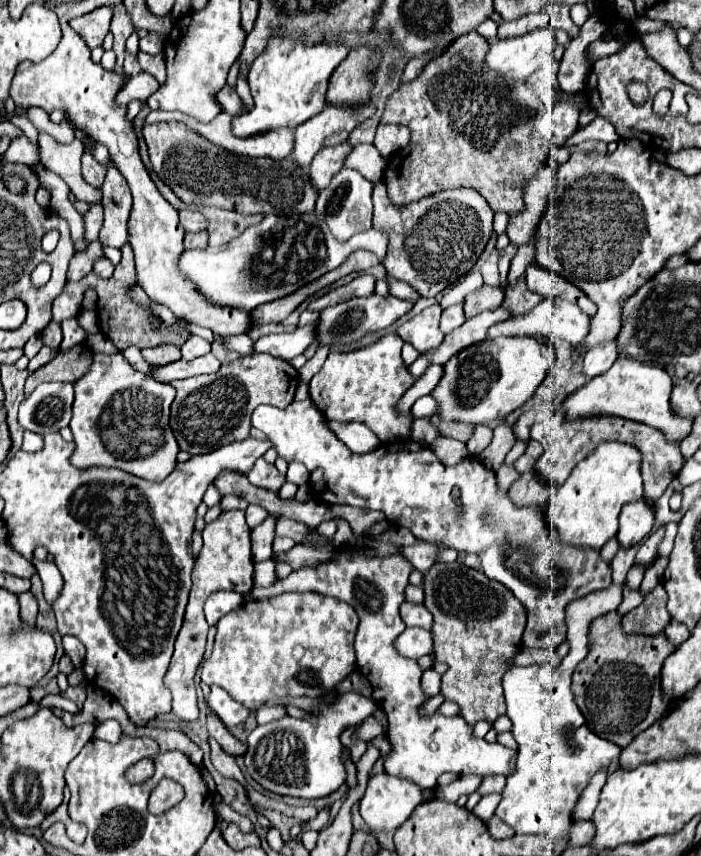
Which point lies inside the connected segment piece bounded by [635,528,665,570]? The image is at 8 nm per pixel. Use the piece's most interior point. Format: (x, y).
(647, 554)

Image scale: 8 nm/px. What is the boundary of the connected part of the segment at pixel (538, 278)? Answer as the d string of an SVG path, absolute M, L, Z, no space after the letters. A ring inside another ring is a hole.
M531 264L525 272L525 284L527 290L533 294L541 294L543 298L565 298L569 302L575 302L589 318L597 314L597 306L573 284L569 284L565 278L557 278L545 268L539 268L537 264Z

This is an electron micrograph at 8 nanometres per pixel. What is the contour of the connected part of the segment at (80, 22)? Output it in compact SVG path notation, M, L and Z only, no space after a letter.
M103 6L103 8L97 8L97 10L81 16L81 18L71 20L69 26L85 40L85 44L89 48L97 48L97 46L101 46L103 38L109 32L111 16L113 16L113 10Z

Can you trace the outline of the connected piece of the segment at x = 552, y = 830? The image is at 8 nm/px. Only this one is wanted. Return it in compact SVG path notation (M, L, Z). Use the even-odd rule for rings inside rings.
M609 586L567 606L567 642L571 644L571 652L563 658L557 670L533 664L523 668L511 666L505 672L503 696L519 750L517 768L507 778L503 800L499 802L495 816L511 826L517 834L543 832L555 838L567 838L569 828L573 826L573 808L591 776L599 768L607 768L621 752L619 746L601 740L587 728L571 692L573 670L589 654L589 626L593 618L617 610L621 604L621 594L623 586Z

